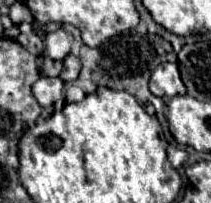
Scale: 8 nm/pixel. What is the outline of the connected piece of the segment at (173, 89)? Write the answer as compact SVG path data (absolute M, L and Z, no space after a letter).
M163 62L155 68L155 72L151 74L151 80L149 80L149 90L159 96L159 98L165 98L165 96L183 96L185 94L185 84L181 82L181 76L179 76L179 68L177 64L171 64L171 62Z

